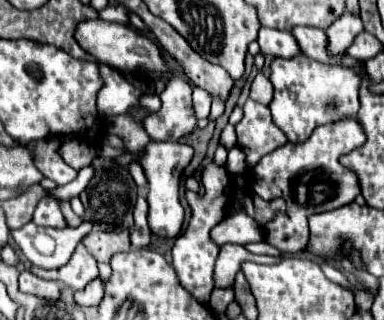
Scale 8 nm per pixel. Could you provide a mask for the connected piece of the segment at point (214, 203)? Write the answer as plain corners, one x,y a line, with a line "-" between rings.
206,164
202,172
202,196
198,193
186,190
185,197
192,208
192,218
184,234
178,236
174,248
172,248
172,264
178,274
180,284
201,303
208,303
210,293
214,288
213,272
218,256
218,246
212,242
210,237
211,229
220,223
224,217
224,208
230,200
230,178
224,168
216,164

